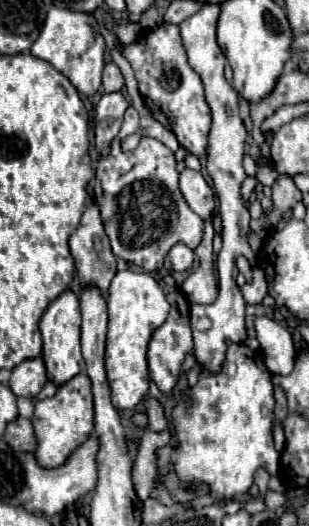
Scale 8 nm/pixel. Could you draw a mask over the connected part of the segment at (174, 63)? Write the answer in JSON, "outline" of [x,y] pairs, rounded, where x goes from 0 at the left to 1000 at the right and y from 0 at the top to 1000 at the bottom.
{"outline":[[[524,42],[479,65],[460,65],[434,84],[395,91],[395,103],[427,122],[453,183],[472,205],[492,213],[492,221],[531,243],[557,247],[583,278],[595,278],[615,293],[660,297],[686,224],[680,224],[680,205],[660,190],[654,152],[602,114],[576,49]]]}

